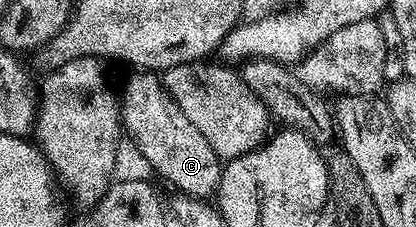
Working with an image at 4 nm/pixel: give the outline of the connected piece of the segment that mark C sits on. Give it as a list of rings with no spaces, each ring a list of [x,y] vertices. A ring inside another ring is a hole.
[[[138,69],[133,74],[120,90],[120,122],[128,139],[130,135],[135,149],[146,158],[147,165],[176,190],[190,195],[186,197],[198,201],[213,196],[218,190],[223,168],[218,154],[208,141],[204,141],[204,133],[180,113],[180,105],[167,95],[155,72]]]

